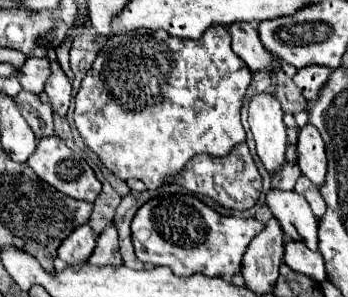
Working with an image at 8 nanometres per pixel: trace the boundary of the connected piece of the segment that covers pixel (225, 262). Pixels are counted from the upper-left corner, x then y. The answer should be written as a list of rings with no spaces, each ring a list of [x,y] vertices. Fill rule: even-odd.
[[[184,193],[162,195],[142,205],[132,221],[132,241],[136,257],[142,263],[170,267],[178,277],[202,273],[206,277],[224,277],[240,273],[240,263],[248,243],[262,231],[258,219],[224,217],[204,205],[200,199]]]

